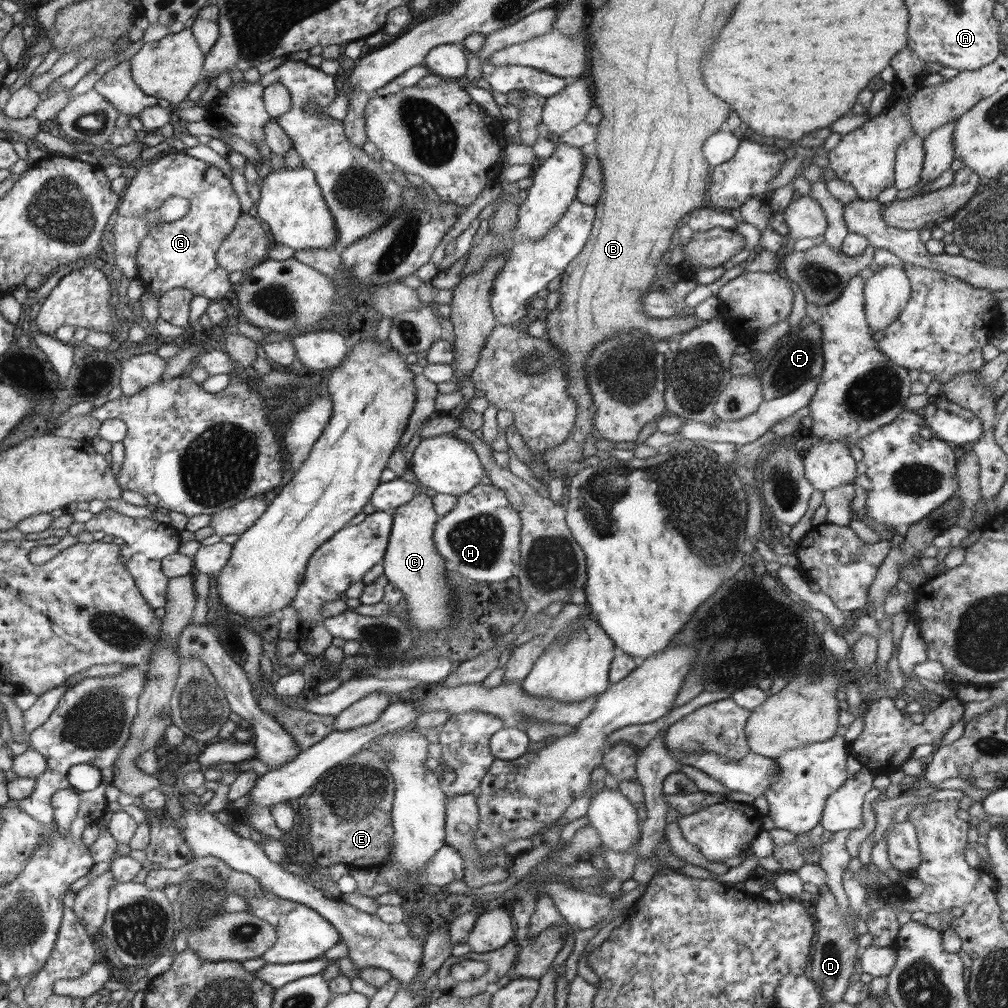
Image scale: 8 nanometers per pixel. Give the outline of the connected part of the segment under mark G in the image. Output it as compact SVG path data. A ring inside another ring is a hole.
M179 152L165 155L157 162L138 164L137 174L122 193L123 201L117 210L119 216L145 216L172 197L184 197L191 203L190 210L180 220L156 224L143 238L137 262L138 278L142 280L146 292L159 298L173 288L187 288L194 295L210 300L226 298L232 286L230 272L219 265L216 253L235 229L242 210L239 194L232 190L224 172L220 172L216 166L208 166L205 161Z

